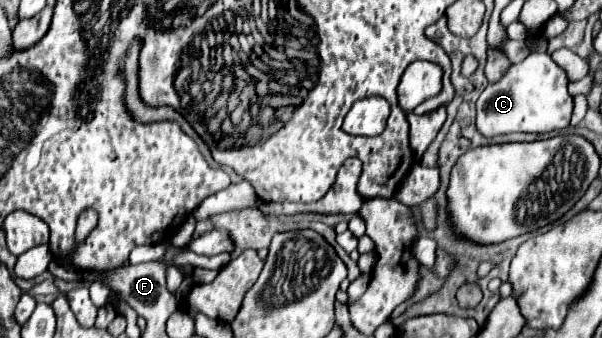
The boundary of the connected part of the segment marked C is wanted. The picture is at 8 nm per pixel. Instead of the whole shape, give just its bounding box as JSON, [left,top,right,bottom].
[477,53,573,137]

